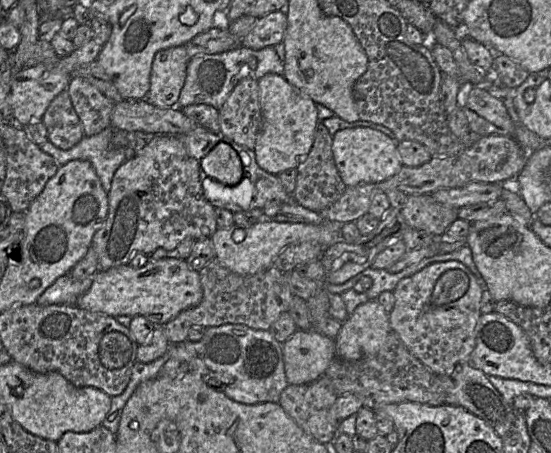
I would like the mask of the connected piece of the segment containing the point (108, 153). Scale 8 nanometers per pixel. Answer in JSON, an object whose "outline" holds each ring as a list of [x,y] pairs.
{"outline":[[[109,126],[96,135],[84,135],[82,140],[69,150],[62,150],[49,141],[39,147],[53,157],[59,167],[72,160],[89,161],[99,177],[103,189],[108,193],[114,173],[126,160],[126,148],[112,144],[112,136],[116,130]]]}

